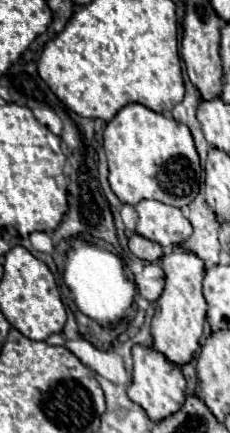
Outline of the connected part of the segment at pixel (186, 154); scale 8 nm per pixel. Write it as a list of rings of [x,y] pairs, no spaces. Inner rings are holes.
[[[130,103],[122,107],[106,125],[104,129],[104,153],[108,159],[108,181],[112,191],[122,203],[136,205],[142,199],[156,199],[172,207],[184,207],[190,205],[190,201],[198,195],[200,187],[200,161],[194,147],[194,139],[190,129],[184,123],[178,123],[176,119],[156,113],[144,105]]]

